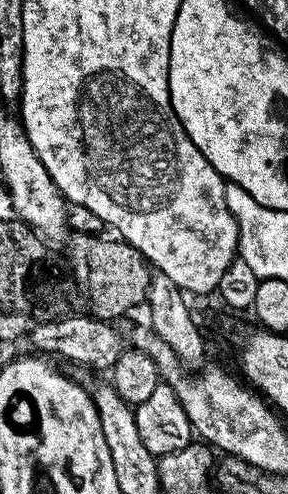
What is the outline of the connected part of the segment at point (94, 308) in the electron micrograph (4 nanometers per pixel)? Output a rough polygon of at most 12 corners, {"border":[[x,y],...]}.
{"border":[[77,234],[94,318],[145,302],[154,271],[130,242]]}

